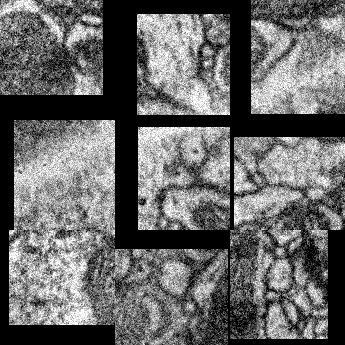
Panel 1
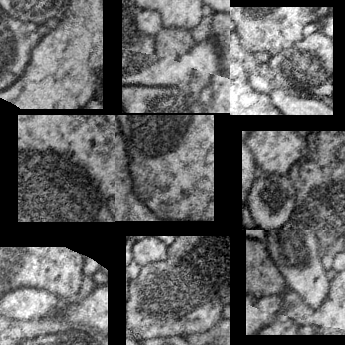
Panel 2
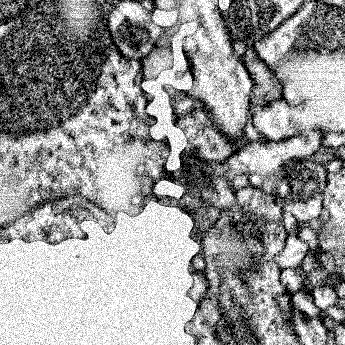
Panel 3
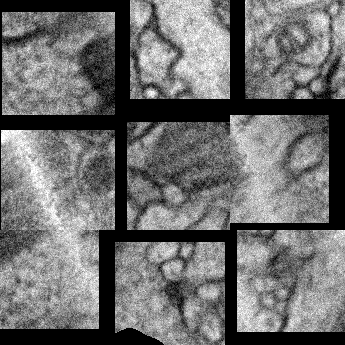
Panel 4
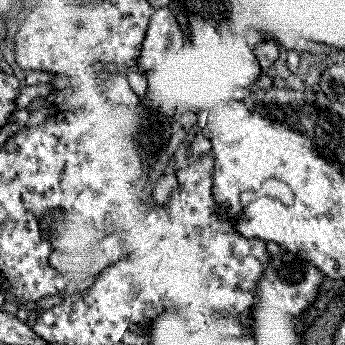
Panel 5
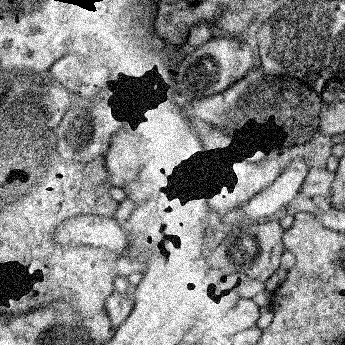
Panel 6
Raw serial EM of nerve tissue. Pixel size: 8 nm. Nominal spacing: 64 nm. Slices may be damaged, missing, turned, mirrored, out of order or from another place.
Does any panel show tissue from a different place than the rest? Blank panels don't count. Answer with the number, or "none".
5

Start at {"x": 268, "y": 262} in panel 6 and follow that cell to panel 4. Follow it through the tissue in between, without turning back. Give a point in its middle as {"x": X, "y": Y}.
{"x": 306, "y": 38}

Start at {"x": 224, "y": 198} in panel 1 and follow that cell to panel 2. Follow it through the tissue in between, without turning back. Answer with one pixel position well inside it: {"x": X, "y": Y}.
{"x": 290, "y": 241}

